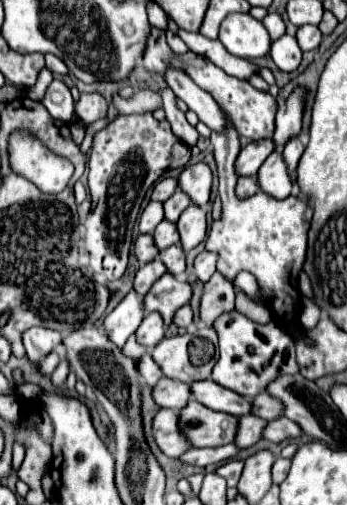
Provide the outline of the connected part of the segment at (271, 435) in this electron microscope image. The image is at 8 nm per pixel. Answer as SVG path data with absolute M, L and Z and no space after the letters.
M277 419L277 421L269 421L269 427L265 429L265 439L273 441L273 443L283 443L283 441L293 441L299 439L303 435L303 429L291 421L291 419Z

